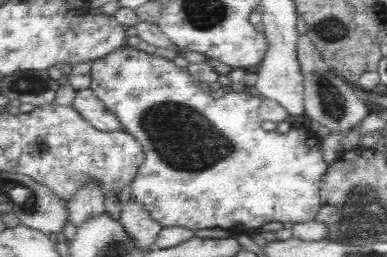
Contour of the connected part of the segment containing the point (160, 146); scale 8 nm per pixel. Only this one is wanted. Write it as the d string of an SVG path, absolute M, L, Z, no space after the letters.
M130 46L115 49L114 52L108 53L106 56L100 57L91 63L90 89L103 102L108 111L119 118L122 131L131 134L143 146L145 161L143 161L143 165L139 167L137 175L129 185L130 194L131 198L135 198L147 208L147 212L151 214L151 217L155 218L156 222L161 224L161 227L181 226L193 231L209 229L210 227L222 227L234 233L248 233L265 225L265 223L271 223L271 221L281 221L281 223L289 221L289 223L294 223L295 225L314 220L317 217L322 204L320 200L320 183L328 168L328 163L323 160L320 138L309 128L303 127L291 128L287 133L278 133L276 130L263 130L261 128L262 121L258 116L258 107L261 100L258 95L231 91L222 98L215 100L211 96L210 87L191 77L187 67L180 68L173 63L173 60L151 55Z

